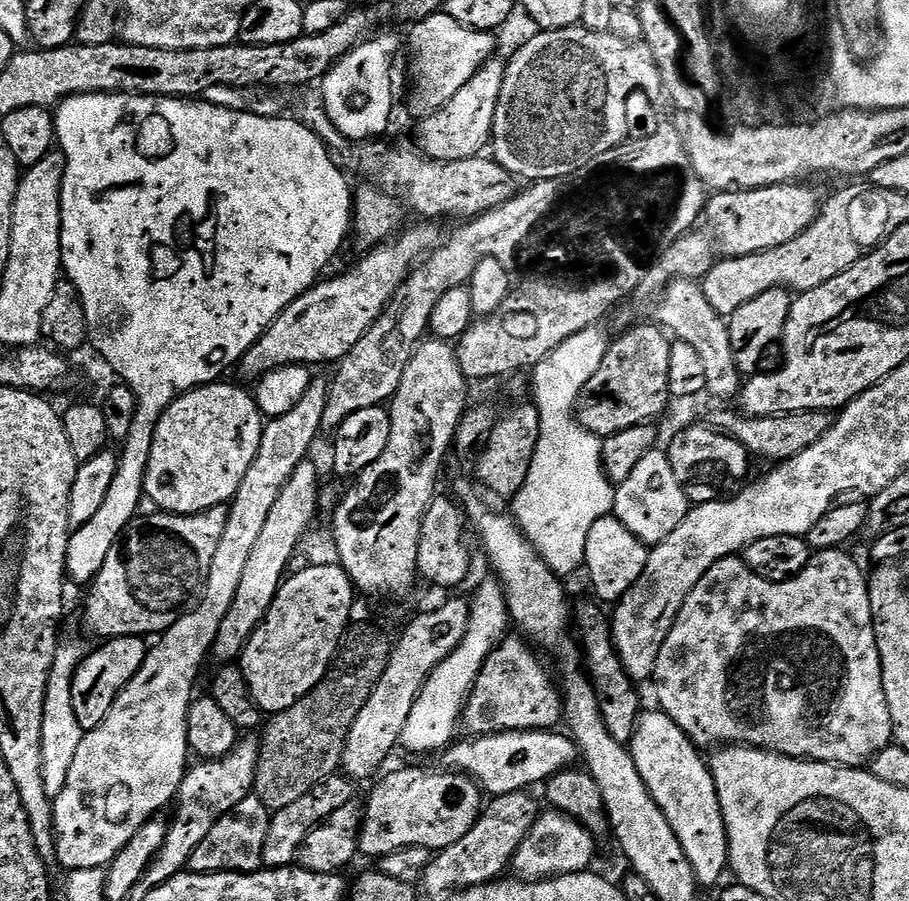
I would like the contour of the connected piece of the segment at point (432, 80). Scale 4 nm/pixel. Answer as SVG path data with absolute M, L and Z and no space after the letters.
M444 10L413 23L409 30L410 46L416 60L416 76L408 108L416 118L445 108L454 95L495 55L496 36L491 31L468 28Z

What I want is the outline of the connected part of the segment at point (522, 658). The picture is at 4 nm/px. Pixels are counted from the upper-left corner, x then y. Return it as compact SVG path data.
M505 635L484 660L468 695L468 702L464 705L462 724L472 731L469 733L473 737L490 736L497 732L552 730L564 716L561 689L552 681L543 662L536 657L537 649L527 639L512 635Z

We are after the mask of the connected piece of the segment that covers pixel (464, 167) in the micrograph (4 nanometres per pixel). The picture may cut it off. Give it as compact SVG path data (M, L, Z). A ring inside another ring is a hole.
M319 95L308 96L301 102L298 119L327 146L329 152L341 161L349 160L354 171L369 176L372 179L369 181L383 186L406 204L408 202L407 207L426 220L439 220L442 216L471 220L510 201L520 190L517 177L490 156L481 154L442 161L430 159L413 145L347 140L336 129L334 122L330 122L330 114L326 114L326 106Z

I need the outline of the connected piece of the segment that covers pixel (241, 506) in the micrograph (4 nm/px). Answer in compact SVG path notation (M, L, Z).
M313 379L292 410L265 423L258 454L250 470L246 470L242 486L238 486L236 495L230 501L226 530L222 530L214 562L210 562L210 574L200 604L193 612L187 612L185 616L178 618L178 622L174 622L174 626L166 629L155 641L157 644L153 643L149 647L138 674L134 674L134 678L130 678L128 685L120 691L114 706L110 706L110 714L106 714L106 718L102 718L102 722L94 730L85 732L82 742L78 742L74 762L70 762L70 774L66 774L66 786L62 786L62 794L54 797L52 806L56 827L56 857L64 870L104 868L111 864L112 859L124 849L130 838L134 838L134 834L138 834L138 830L147 820L163 813L163 808L177 799L180 783L190 768L188 708L194 699L192 691L196 688L200 667L203 666L204 659L209 659L214 638L218 638L218 626L222 626L222 618L226 618L234 602L234 594L238 594L238 582L242 582L246 561L250 559L250 553L258 543L262 525L266 522L278 494L282 494L282 486L290 482L290 474L298 470L301 462L309 459L308 451L311 450L316 435L322 432L328 386L327 379Z

